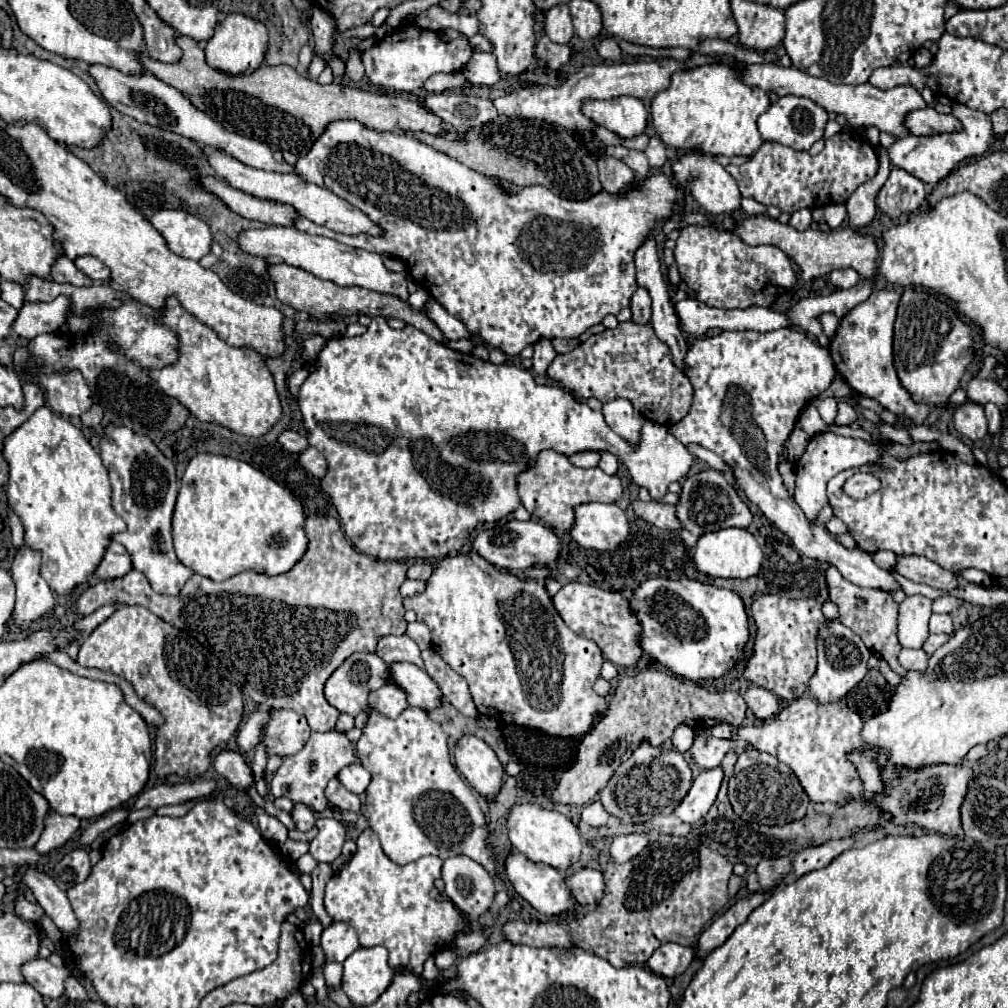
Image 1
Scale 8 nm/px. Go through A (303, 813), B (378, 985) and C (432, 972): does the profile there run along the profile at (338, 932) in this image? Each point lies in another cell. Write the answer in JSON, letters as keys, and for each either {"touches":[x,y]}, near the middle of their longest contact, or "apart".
{"A":"apart","B":{"touches":[350,954]},"C":"apart"}

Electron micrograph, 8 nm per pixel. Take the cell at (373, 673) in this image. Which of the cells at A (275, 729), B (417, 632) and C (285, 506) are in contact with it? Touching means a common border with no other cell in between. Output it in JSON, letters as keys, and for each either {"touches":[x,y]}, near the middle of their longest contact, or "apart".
{"A":"apart","B":"apart","C":"apart"}

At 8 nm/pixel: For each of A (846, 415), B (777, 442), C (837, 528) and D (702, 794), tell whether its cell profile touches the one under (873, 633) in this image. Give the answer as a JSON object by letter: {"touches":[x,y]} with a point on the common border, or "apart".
{"A":"apart","B":{"touches":[857,584]},"C":"apart","D":"apart"}

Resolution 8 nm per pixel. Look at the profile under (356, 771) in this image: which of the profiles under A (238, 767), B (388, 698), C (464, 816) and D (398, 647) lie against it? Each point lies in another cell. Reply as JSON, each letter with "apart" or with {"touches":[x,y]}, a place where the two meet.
{"A":"apart","B":"apart","C":{"touches":[368,772]},"D":"apart"}

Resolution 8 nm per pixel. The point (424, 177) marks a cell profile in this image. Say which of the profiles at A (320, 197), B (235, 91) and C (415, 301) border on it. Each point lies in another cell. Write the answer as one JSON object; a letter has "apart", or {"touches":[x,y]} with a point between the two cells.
{"A":{"touches":[344,200]},"B":{"touches":[352,120]},"C":{"touches":[424,290]}}

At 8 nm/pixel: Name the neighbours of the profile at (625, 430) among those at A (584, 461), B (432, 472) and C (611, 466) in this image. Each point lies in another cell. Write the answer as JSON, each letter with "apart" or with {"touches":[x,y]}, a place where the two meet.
{"A":"apart","B":{"touches":[619,434]},"C":"apart"}

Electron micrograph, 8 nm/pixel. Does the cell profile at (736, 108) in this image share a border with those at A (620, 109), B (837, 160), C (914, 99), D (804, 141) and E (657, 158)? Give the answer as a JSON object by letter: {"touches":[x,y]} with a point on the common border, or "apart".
{"A":{"touches":[648,116]},"B":{"touches":[758,149]},"C":{"touches":[749,84]},"D":{"touches":[756,122]},"E":{"touches":[664,143]}}

